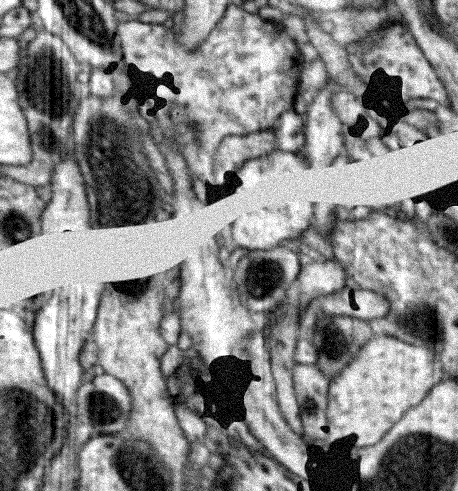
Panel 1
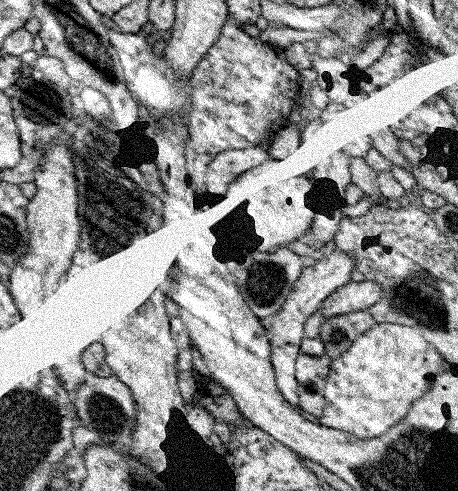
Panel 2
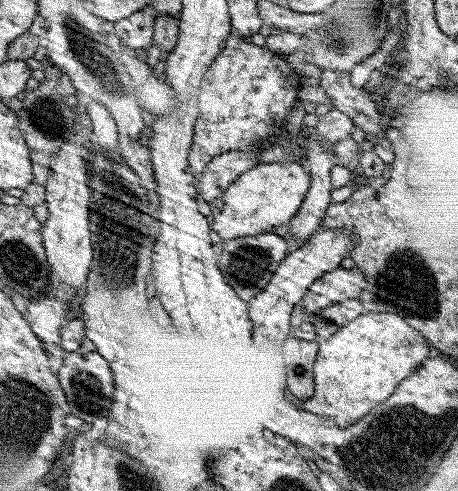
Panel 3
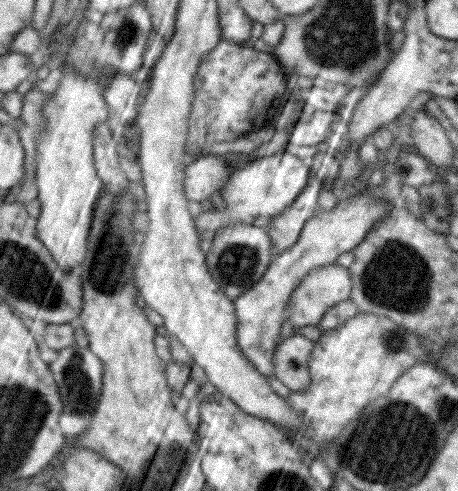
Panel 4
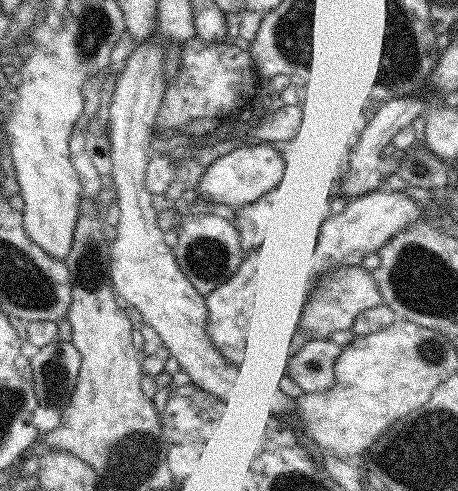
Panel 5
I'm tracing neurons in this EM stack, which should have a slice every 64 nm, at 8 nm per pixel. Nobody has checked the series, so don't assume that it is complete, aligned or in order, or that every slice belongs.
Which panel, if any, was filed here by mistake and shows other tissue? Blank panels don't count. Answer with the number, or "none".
none

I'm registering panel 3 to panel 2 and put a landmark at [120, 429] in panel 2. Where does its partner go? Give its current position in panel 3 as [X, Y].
[106, 409]

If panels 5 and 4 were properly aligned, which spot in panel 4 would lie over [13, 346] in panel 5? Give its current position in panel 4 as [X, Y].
[26, 349]

